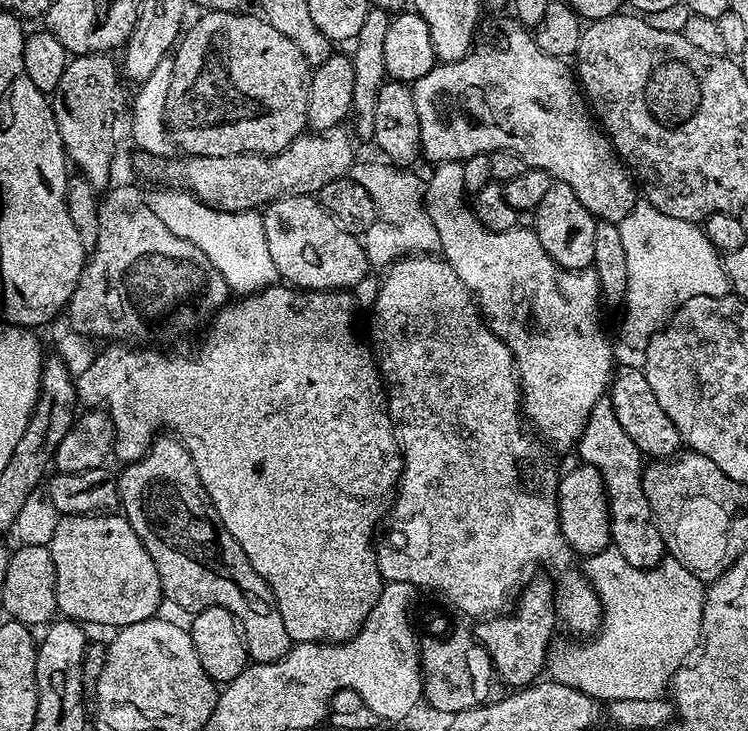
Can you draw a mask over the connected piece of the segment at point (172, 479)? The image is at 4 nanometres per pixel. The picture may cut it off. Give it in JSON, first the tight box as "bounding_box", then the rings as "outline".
{"bounding_box":[118,434,294,664],"outline":[[[172,434],[161,435],[152,441],[152,447],[141,460],[124,464],[121,469],[120,476],[118,472],[119,507],[134,534],[138,534],[142,546],[146,546],[146,554],[154,558],[165,597],[169,601],[172,599],[180,608],[199,610],[209,608],[211,604],[225,608],[240,626],[249,661],[269,664],[286,655],[294,647],[294,641],[290,634],[286,634],[286,626],[276,608],[276,601],[272,599],[272,591],[256,573],[254,566],[250,566],[246,554],[242,554],[242,546],[238,546],[231,534],[220,527],[220,519],[216,517],[214,506],[198,478],[194,462],[179,439]]]}

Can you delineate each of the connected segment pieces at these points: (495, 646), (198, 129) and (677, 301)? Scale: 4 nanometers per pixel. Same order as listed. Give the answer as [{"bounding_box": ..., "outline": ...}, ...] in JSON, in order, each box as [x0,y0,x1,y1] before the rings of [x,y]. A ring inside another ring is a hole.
[{"bounding_box":[474,575,558,690],"outline":[[[547,575],[544,576],[538,577],[537,580],[529,579],[523,585],[519,593],[520,601],[516,604],[516,616],[489,615],[477,623],[481,624],[477,626],[476,632],[474,631],[475,639],[481,648],[487,650],[493,662],[495,675],[500,675],[512,690],[527,688],[529,684],[537,683],[538,677],[546,668],[556,620],[558,624],[558,588],[553,581],[551,584],[547,580]]]},{"bounding_box":[164,11,310,156],"outline":[[[205,11],[196,21],[187,25],[186,31],[181,35],[171,57],[174,70],[170,78],[170,90],[166,94],[166,110],[164,111],[164,127],[169,141],[181,148],[181,153],[188,156],[243,156],[245,154],[259,154],[273,156],[280,152],[287,144],[294,142],[305,129],[308,128],[306,118],[306,102],[308,101],[308,82],[310,79],[310,65],[302,58],[302,50],[286,38],[286,34],[278,34],[274,26],[270,26],[263,15],[247,16],[247,11],[236,13]]]},{"bounding_box":[619,202,730,350],"outline":[[[638,202],[619,222],[622,246],[626,249],[626,274],[628,289],[622,301],[624,321],[620,324],[620,336],[628,348],[643,350],[648,347],[655,332],[668,325],[672,315],[690,298],[699,296],[727,296],[730,292],[728,272],[724,268],[721,253],[706,238],[703,227],[682,218],[670,218],[652,204]]]}]

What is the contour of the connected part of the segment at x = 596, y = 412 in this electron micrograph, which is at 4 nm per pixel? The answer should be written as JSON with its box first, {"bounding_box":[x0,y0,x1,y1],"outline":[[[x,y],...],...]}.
{"bounding_box":[578,398,666,567],"outline":[[[608,398],[600,399],[592,408],[578,441],[579,448],[579,459],[585,464],[594,465],[604,483],[608,495],[611,543],[632,566],[657,567],[665,559],[666,549],[660,531],[652,521],[650,502],[646,502],[642,486],[642,463],[640,464],[642,453],[619,425]]]}

